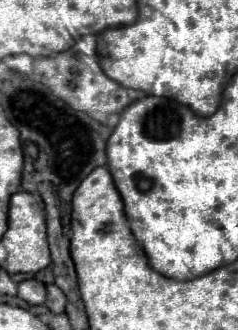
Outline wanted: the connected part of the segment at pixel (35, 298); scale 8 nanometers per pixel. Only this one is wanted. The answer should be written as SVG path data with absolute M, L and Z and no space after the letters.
M30 278L18 284L18 298L22 298L28 304L44 304L46 300L46 286L44 282Z

